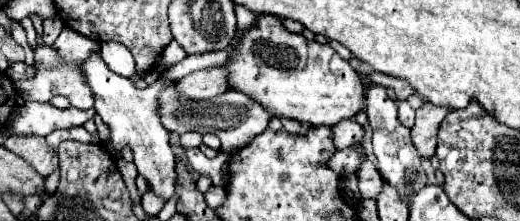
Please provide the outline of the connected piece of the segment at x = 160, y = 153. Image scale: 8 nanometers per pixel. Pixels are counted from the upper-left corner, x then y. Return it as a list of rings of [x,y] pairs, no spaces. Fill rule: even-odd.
[[[233,44],[225,50],[219,50],[219,52],[205,52],[205,54],[185,56],[179,64],[171,66],[163,76],[159,76],[147,88],[137,88],[129,78],[123,78],[123,76],[111,72],[107,68],[107,64],[103,62],[101,50],[91,52],[91,56],[87,60],[83,60],[81,66],[79,66],[85,80],[87,80],[87,84],[89,84],[89,88],[93,90],[97,114],[111,128],[111,136],[109,136],[107,144],[113,146],[115,150],[121,150],[121,148],[129,146],[135,154],[133,162],[139,170],[139,174],[147,178],[147,184],[157,192],[158,196],[165,198],[165,201],[175,195],[177,170],[175,170],[175,152],[173,152],[173,148],[167,140],[169,136],[167,136],[167,130],[161,124],[161,116],[159,116],[159,94],[165,86],[169,86],[169,82],[173,82],[173,78],[179,80],[185,74],[191,74],[191,72],[201,70],[201,68],[223,66],[231,50],[233,50]]]

